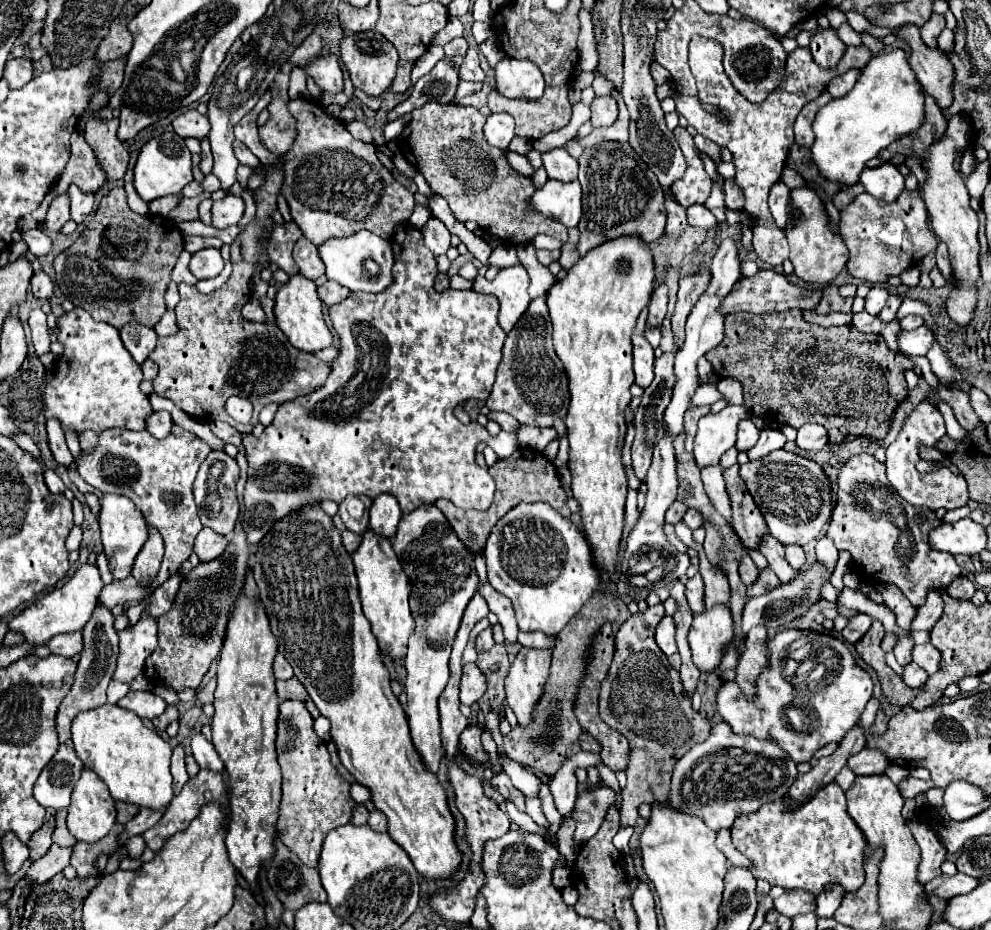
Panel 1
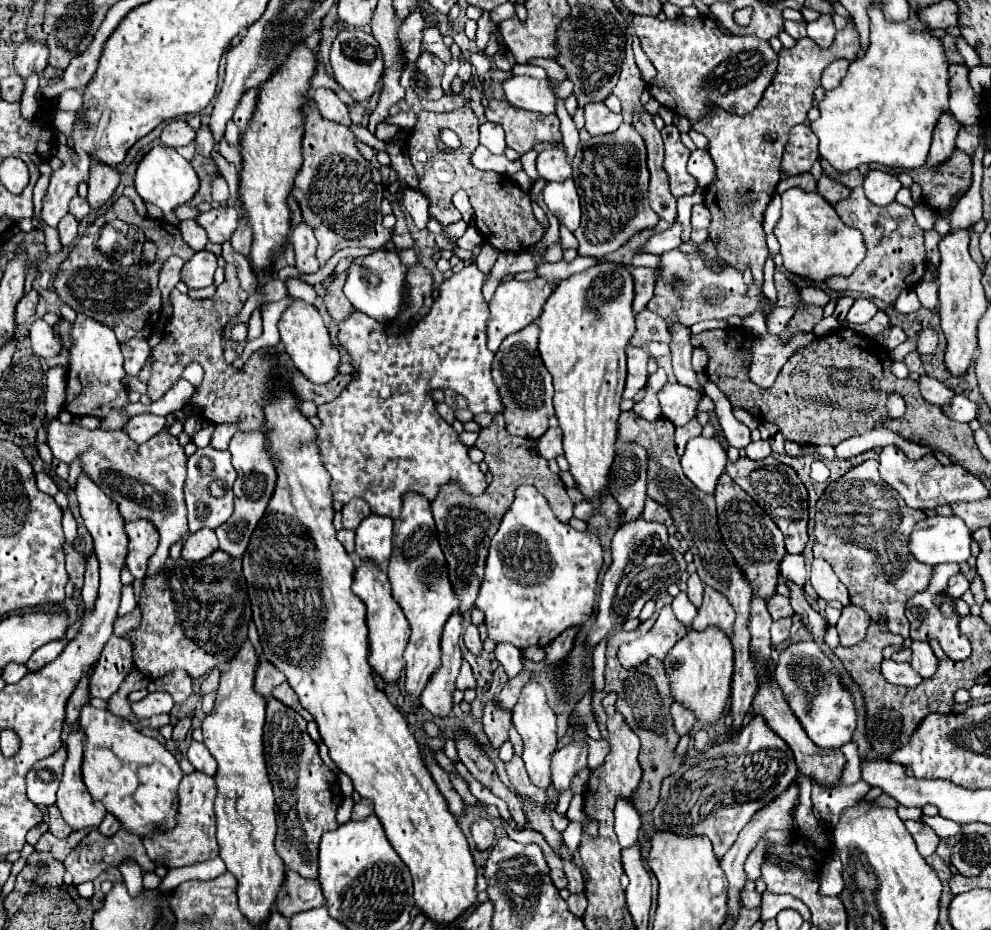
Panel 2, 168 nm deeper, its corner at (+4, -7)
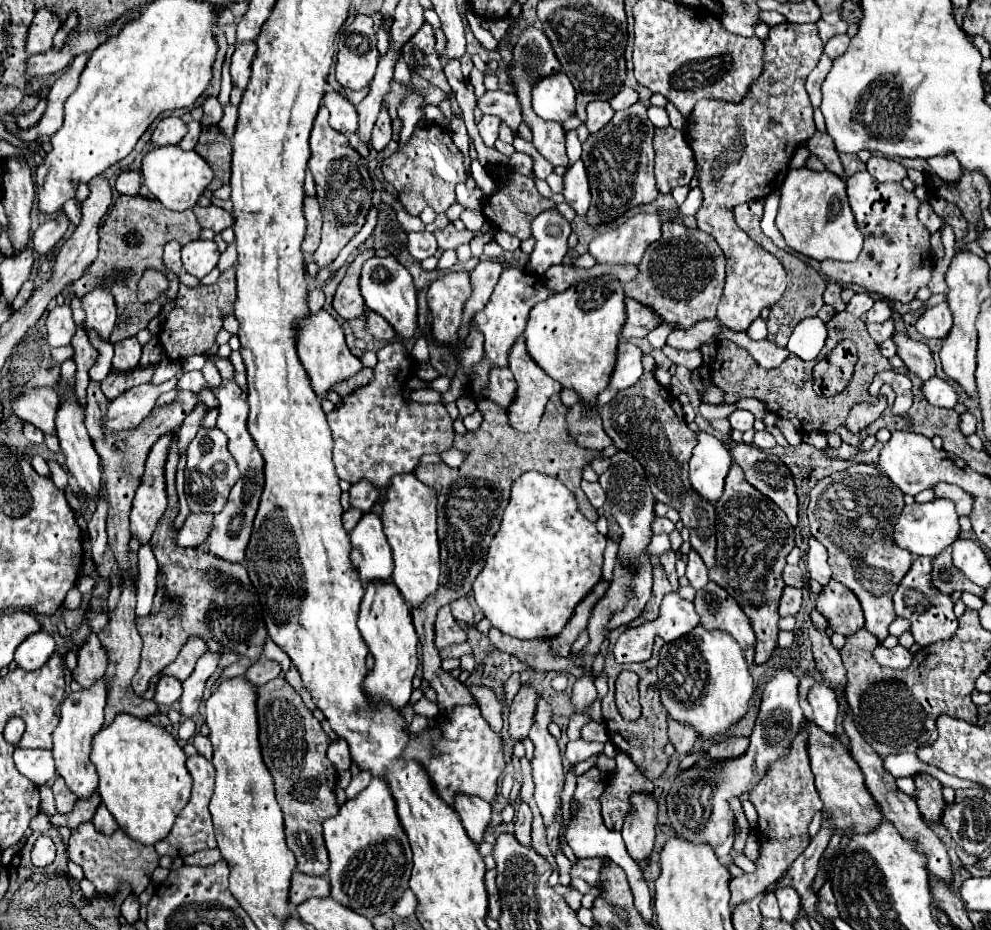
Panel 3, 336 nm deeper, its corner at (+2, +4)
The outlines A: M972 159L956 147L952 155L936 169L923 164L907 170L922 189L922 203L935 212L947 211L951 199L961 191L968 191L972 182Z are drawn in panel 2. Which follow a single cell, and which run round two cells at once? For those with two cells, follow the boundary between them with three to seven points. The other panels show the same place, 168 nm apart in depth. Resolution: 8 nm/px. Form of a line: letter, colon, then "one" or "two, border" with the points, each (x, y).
A: one

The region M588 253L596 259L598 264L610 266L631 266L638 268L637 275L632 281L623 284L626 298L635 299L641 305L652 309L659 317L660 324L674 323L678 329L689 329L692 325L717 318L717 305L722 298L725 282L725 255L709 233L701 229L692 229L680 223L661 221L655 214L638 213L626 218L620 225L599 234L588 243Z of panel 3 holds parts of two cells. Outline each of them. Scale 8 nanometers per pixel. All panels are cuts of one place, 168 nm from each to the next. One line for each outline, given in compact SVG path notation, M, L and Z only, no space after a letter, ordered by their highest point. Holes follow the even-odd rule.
M638 213L599 234L588 243L588 253L598 264L638 266L646 248L661 237L661 221L655 214Z
M666 220L661 224L661 237L646 248L637 275L623 284L624 294L652 309L660 324L674 323L678 329L689 329L698 322L717 318L726 262L722 249L709 233Z

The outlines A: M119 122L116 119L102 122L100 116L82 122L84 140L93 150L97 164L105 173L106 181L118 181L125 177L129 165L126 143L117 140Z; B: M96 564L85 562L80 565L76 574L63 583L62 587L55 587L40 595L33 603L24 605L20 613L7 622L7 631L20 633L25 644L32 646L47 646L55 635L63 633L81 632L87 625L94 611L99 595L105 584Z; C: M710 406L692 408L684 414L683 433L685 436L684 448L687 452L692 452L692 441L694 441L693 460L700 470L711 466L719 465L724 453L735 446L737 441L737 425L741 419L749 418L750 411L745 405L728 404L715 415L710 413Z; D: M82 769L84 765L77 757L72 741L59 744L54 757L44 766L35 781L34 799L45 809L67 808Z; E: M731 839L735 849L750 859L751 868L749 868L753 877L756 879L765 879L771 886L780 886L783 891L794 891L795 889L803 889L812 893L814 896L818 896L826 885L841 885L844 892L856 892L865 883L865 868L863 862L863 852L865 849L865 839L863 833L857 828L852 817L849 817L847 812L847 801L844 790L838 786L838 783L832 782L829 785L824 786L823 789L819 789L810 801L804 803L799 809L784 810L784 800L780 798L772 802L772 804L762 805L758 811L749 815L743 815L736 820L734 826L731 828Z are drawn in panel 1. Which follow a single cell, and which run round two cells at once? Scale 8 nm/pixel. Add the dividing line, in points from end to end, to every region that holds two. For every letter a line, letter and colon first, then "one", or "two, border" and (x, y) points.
A: one
B: one
C: two, border (709, 413), (705, 414), (697, 422), (694, 440)
D: one
E: one

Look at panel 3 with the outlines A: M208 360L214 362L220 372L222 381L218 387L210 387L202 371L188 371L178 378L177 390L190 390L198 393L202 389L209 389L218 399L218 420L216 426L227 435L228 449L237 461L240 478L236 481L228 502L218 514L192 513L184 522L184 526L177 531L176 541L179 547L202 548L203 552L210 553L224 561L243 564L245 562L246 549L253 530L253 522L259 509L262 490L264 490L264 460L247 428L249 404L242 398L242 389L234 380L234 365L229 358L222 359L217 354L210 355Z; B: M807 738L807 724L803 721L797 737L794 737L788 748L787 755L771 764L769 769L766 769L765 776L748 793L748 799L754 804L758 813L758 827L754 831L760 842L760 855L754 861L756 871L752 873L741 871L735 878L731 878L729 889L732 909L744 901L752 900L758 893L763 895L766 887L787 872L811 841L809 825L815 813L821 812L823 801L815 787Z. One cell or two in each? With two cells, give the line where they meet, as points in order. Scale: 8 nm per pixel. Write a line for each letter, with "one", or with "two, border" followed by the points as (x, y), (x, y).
A: two, border (214, 514), (208, 531), (202, 547)
B: one

